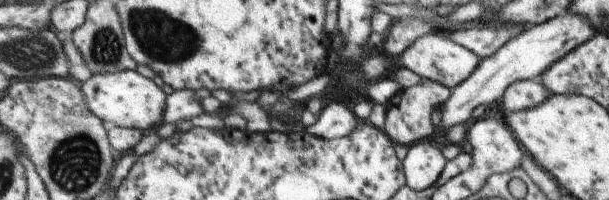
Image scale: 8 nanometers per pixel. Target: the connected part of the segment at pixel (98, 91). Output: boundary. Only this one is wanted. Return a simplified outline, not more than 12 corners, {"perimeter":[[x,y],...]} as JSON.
{"perimeter":[[135,70],[81,84],[109,128],[145,133],[163,123],[169,96]]}

